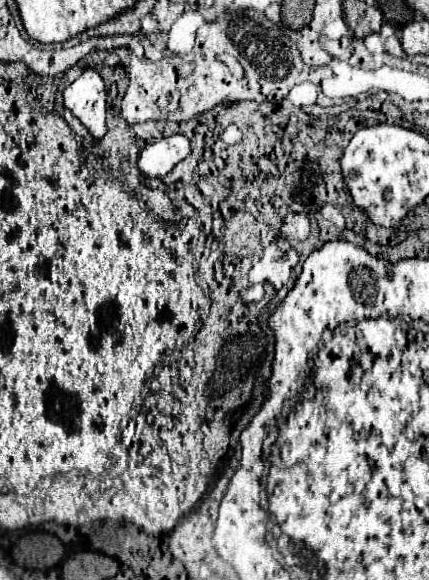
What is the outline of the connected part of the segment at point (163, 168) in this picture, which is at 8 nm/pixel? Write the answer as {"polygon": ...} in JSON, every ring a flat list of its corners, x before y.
{"polygon":[[176,134,162,138,150,146,146,146,140,154,140,170,146,176,162,178,174,170,178,162,182,162,190,154,190,142,186,136]]}

